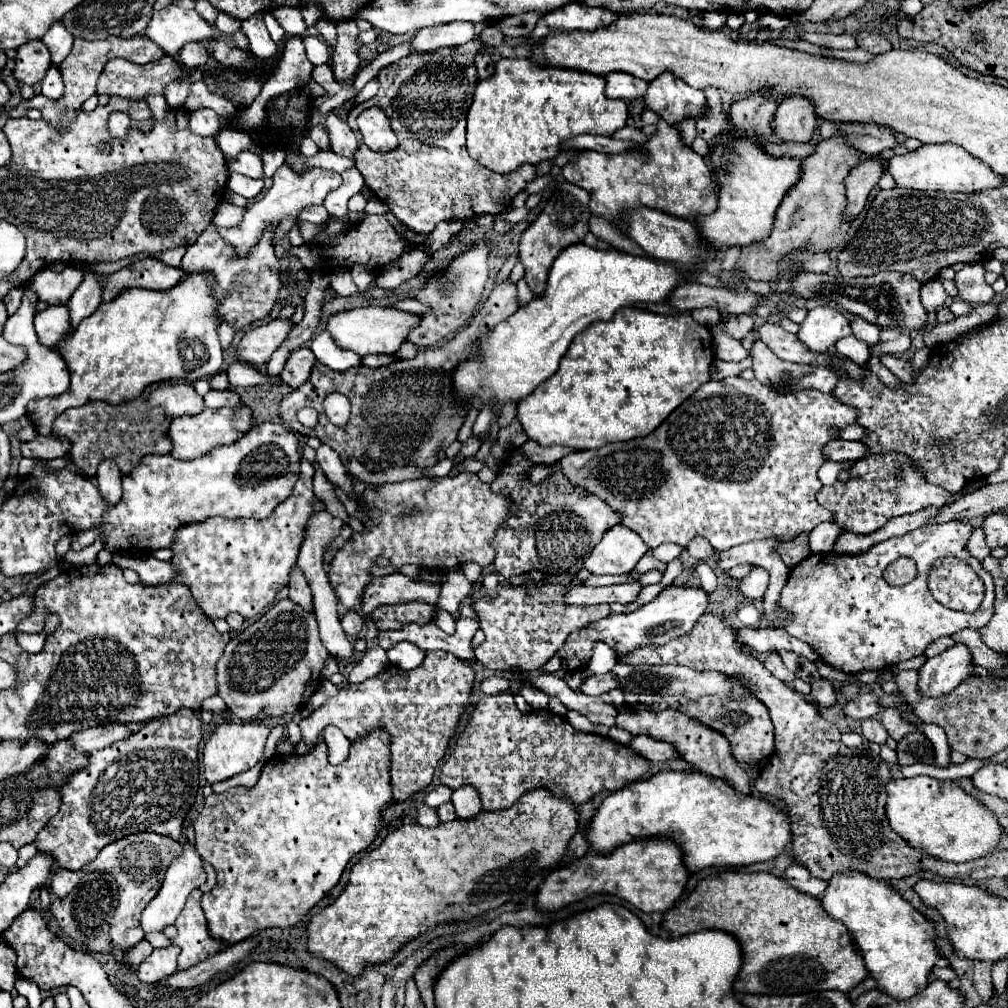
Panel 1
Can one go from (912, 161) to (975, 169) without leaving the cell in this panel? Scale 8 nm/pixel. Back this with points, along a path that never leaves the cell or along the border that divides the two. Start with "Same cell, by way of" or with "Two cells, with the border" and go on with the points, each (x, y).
Same cell, by way of (943, 163)

